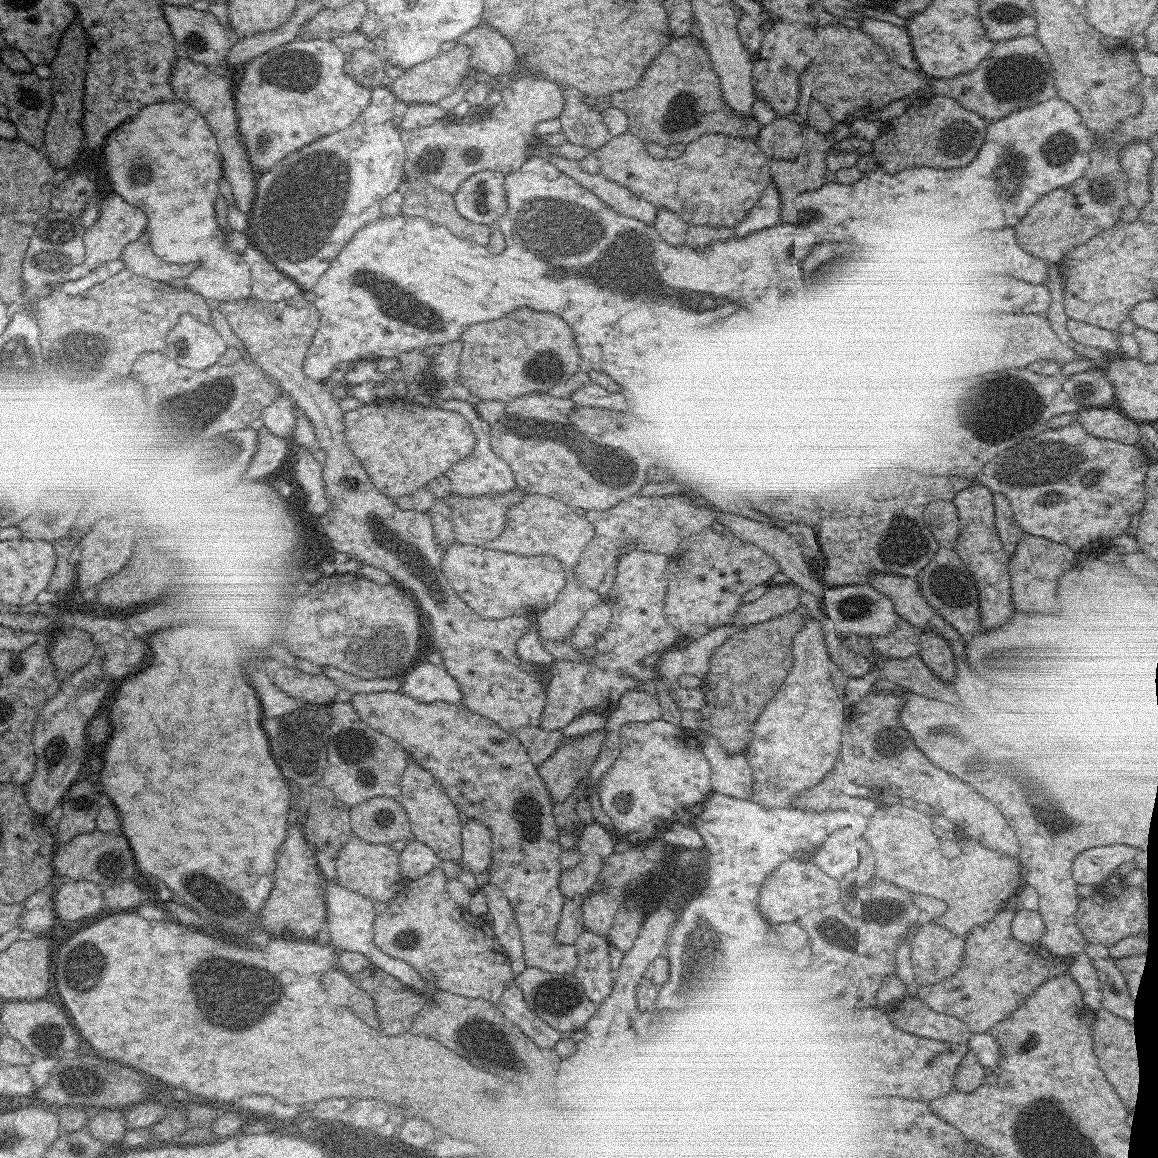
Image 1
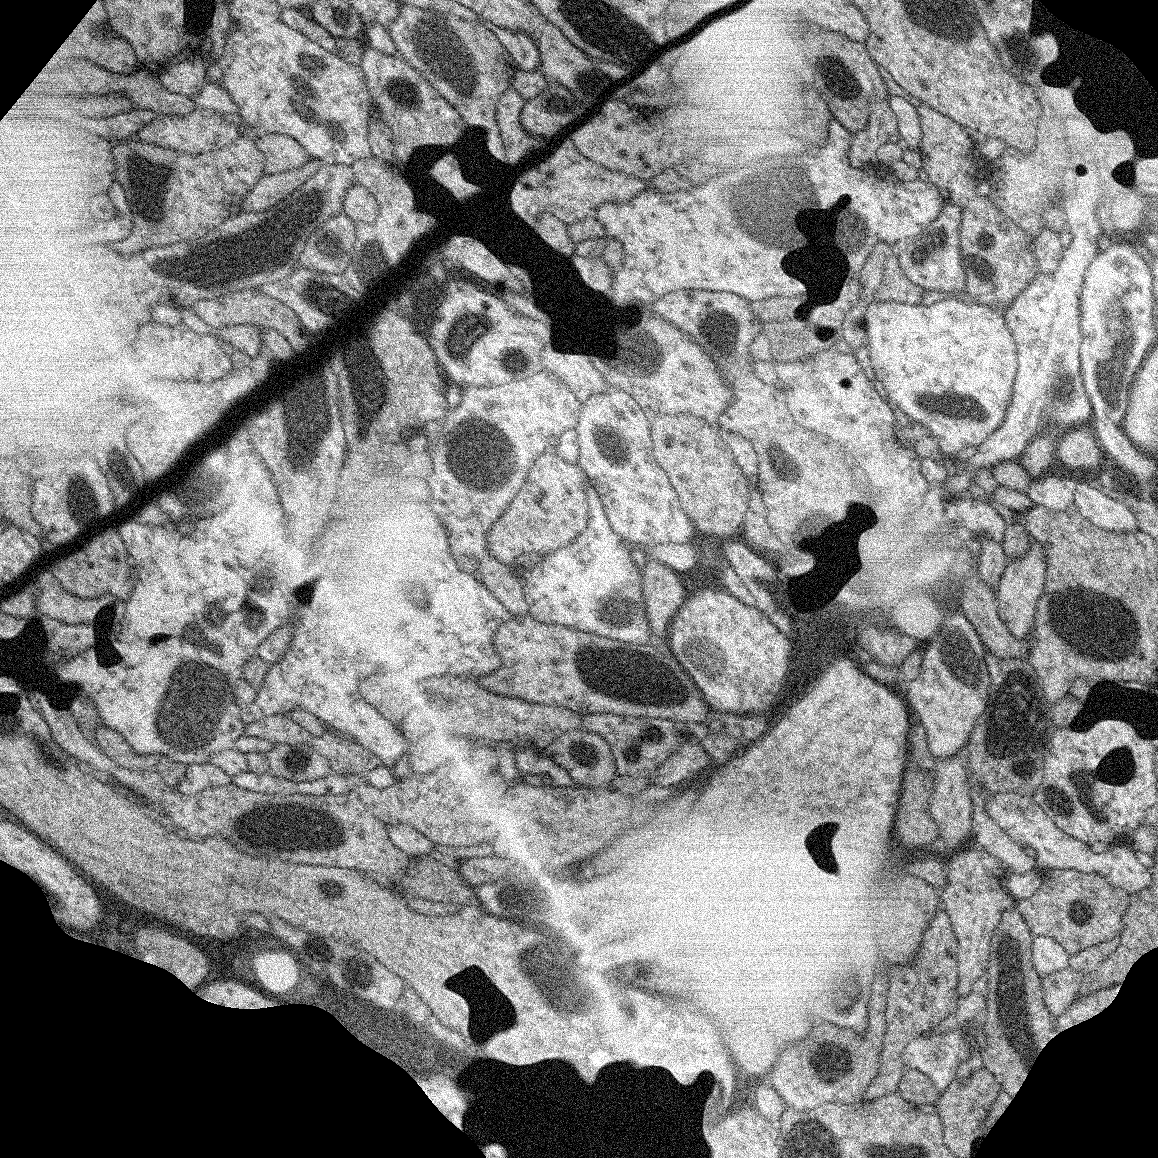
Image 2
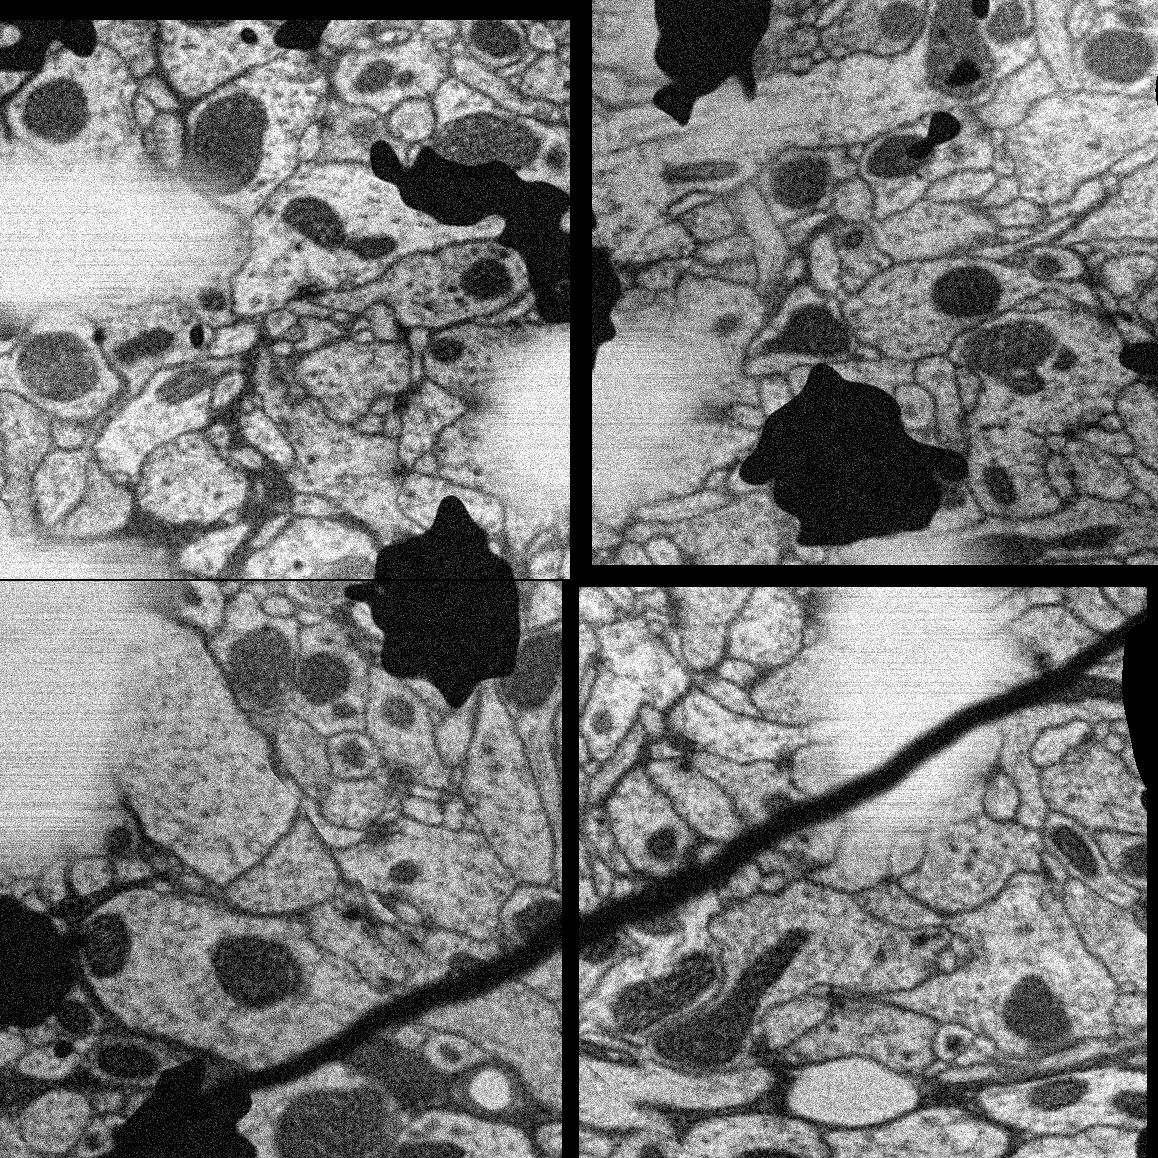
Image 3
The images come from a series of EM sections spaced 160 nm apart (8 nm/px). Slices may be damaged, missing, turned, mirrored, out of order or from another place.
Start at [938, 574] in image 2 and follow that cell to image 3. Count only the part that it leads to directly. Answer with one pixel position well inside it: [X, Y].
[603, 179]

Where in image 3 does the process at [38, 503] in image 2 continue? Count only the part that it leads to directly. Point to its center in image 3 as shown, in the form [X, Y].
[909, 847]

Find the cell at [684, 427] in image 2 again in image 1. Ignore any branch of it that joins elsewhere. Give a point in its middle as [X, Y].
[476, 521]

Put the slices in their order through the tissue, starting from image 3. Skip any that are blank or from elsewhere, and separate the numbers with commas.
3, 1, 2

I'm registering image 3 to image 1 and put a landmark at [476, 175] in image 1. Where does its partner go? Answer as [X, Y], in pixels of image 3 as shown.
[401, 99]

